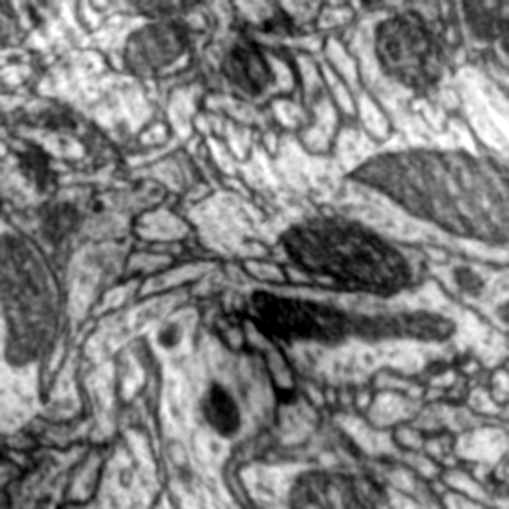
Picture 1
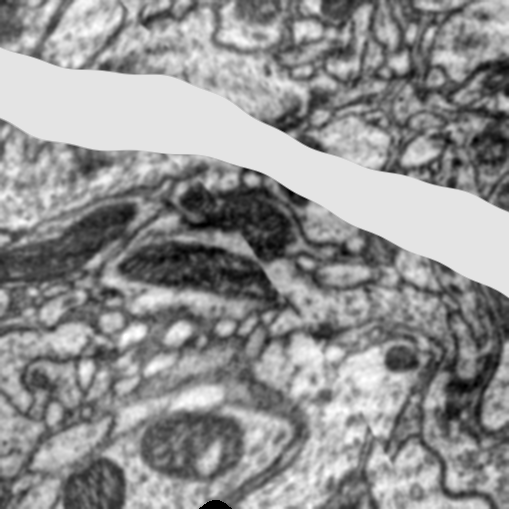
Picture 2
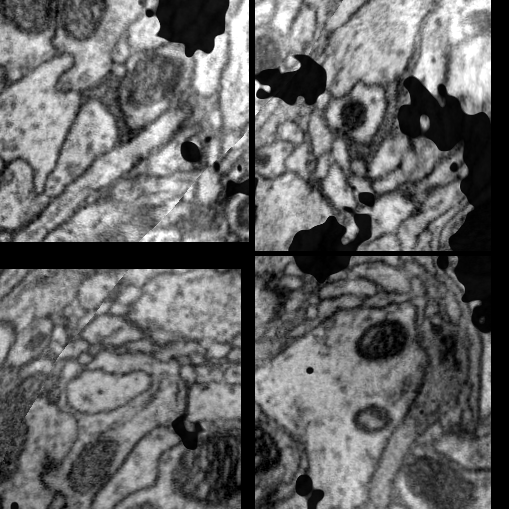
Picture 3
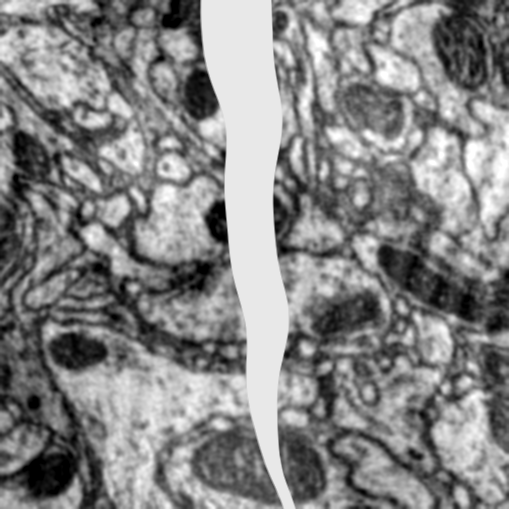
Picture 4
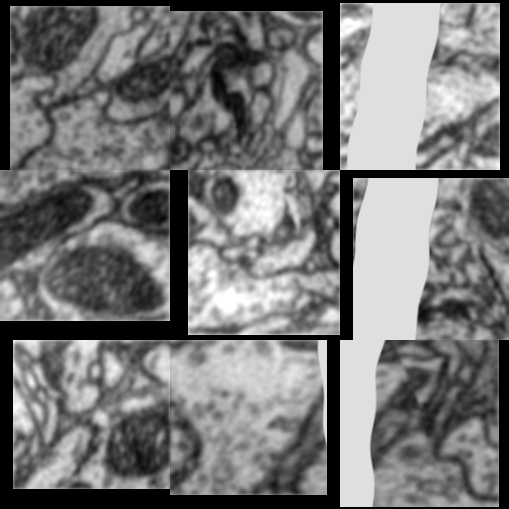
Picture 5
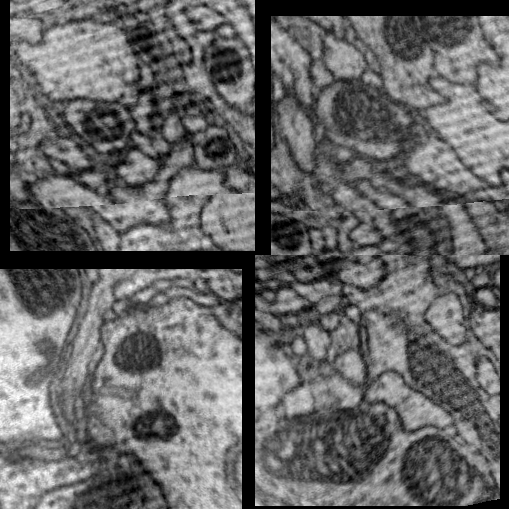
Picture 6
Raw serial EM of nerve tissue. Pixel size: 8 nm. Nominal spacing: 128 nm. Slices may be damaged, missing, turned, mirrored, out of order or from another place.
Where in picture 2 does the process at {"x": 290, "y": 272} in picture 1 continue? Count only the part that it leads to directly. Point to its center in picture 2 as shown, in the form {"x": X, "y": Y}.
{"x": 307, "y": 265}

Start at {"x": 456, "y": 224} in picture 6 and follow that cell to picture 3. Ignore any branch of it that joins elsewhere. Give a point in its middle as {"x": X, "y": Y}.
{"x": 92, "y": 292}

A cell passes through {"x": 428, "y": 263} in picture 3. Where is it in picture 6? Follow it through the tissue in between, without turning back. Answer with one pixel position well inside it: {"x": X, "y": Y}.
{"x": 109, "y": 237}

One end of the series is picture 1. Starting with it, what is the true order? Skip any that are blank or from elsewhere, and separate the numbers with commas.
1, 2, 5, 4, 3, 6

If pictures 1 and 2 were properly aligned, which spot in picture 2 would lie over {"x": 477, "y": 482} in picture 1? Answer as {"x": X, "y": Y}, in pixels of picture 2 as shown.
{"x": 50, "y": 421}

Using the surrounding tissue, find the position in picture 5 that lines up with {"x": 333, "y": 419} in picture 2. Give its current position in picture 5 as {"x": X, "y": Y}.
{"x": 227, "y": 435}

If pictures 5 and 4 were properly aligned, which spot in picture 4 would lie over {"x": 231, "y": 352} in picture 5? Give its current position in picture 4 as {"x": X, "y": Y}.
{"x": 152, "y": 376}

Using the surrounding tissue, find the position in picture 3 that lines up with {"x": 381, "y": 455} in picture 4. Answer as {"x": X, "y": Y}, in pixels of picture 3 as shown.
{"x": 123, "y": 465}

